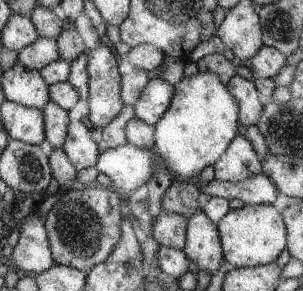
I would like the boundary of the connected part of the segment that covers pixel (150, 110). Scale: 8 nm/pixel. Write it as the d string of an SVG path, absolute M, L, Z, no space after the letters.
M166 77L150 79L134 105L135 117L148 125L156 125L170 107L175 90Z

